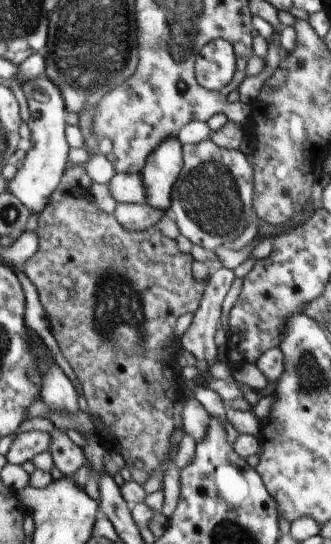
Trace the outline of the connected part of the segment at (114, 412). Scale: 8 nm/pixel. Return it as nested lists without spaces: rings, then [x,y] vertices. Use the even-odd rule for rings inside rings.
[[[73,188],[70,190],[71,194],[68,194],[64,200],[54,201],[46,207],[46,210],[38,215],[38,227],[36,228],[36,236],[38,236],[38,250],[36,254],[26,262],[22,264],[22,272],[25,272],[26,276],[37,287],[39,300],[45,310],[46,317],[49,319],[49,330],[52,336],[58,343],[58,348],[61,348],[62,356],[66,358],[68,364],[74,370],[79,382],[83,386],[83,394],[87,400],[87,412],[92,416],[98,418],[108,430],[110,434],[110,440],[114,440],[113,443],[119,447],[120,454],[123,456],[127,463],[127,468],[130,471],[131,477],[138,484],[143,485],[150,474],[154,470],[158,470],[166,460],[170,457],[170,438],[172,438],[172,432],[174,432],[174,403],[180,399],[183,390],[179,390],[176,387],[175,381],[171,375],[171,371],[168,366],[174,362],[174,358],[178,357],[178,351],[180,350],[180,338],[174,334],[174,324],[178,322],[178,318],[186,313],[195,313],[200,306],[200,300],[204,296],[204,288],[208,286],[206,282],[208,280],[194,280],[192,276],[192,262],[193,257],[190,254],[182,254],[178,250],[178,244],[175,239],[163,236],[153,223],[146,229],[140,232],[130,232],[125,228],[122,228],[121,224],[118,224],[115,214],[106,214],[102,212],[98,205],[93,200],[93,196],[83,188]],[[56,274],[62,276],[62,284],[64,284],[64,278],[68,276],[68,292],[72,292],[72,296],[76,296],[76,302],[80,304],[68,304],[66,312],[64,314],[56,314],[56,296],[42,296],[42,284],[48,286],[46,282],[40,282],[42,278],[44,280],[52,280],[52,288],[56,284]],[[136,462],[142,462],[142,468],[136,466]]]

